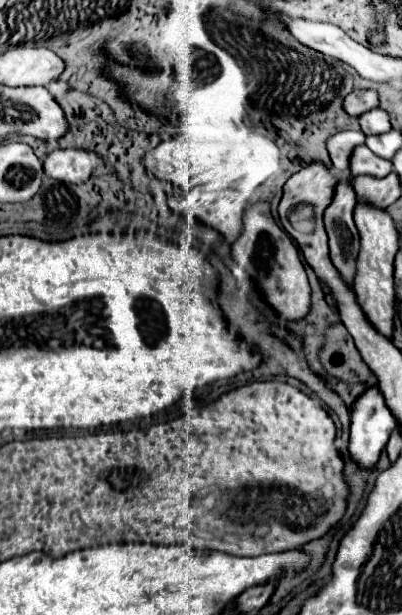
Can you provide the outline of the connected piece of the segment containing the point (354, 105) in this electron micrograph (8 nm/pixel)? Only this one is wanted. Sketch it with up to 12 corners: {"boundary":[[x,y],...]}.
{"boundary":[[355,89],[343,101],[349,115],[379,105],[379,95],[373,89]]}

